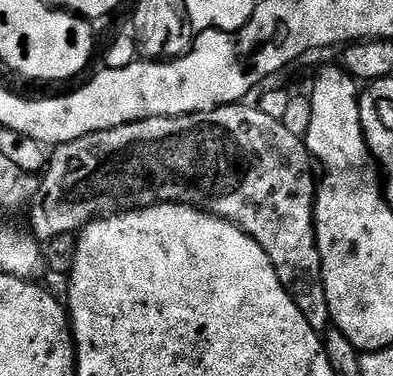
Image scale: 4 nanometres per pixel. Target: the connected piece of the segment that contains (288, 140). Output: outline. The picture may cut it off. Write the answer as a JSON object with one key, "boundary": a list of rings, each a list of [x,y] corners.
{"boundary":[[[248,105],[215,107],[209,111],[190,113],[189,115],[150,117],[142,121],[118,125],[114,129],[90,133],[86,137],[78,137],[69,143],[59,144],[53,150],[56,151],[53,155],[51,152],[50,158],[43,168],[42,178],[40,179],[40,192],[36,194],[35,199],[30,204],[30,212],[32,211],[31,234],[41,241],[47,241],[50,237],[79,233],[83,231],[85,225],[97,217],[107,217],[125,211],[135,211],[138,207],[151,207],[153,203],[187,203],[208,212],[210,215],[216,215],[220,219],[225,219],[227,223],[232,223],[238,229],[245,231],[247,235],[251,235],[254,241],[258,241],[258,245],[262,245],[262,249],[266,249],[266,253],[278,273],[278,281],[282,281],[282,285],[286,289],[286,293],[290,293],[294,305],[298,305],[298,309],[302,309],[302,317],[306,317],[306,321],[310,321],[310,325],[318,332],[323,333],[329,330],[328,302],[326,301],[324,282],[322,281],[320,254],[316,248],[316,218],[312,215],[312,211],[316,208],[316,189],[318,186],[317,176],[312,176],[314,160],[308,154],[305,140],[299,135],[289,133],[286,125],[282,125],[279,119],[266,117],[266,113],[262,113],[259,106],[244,106]]]}

